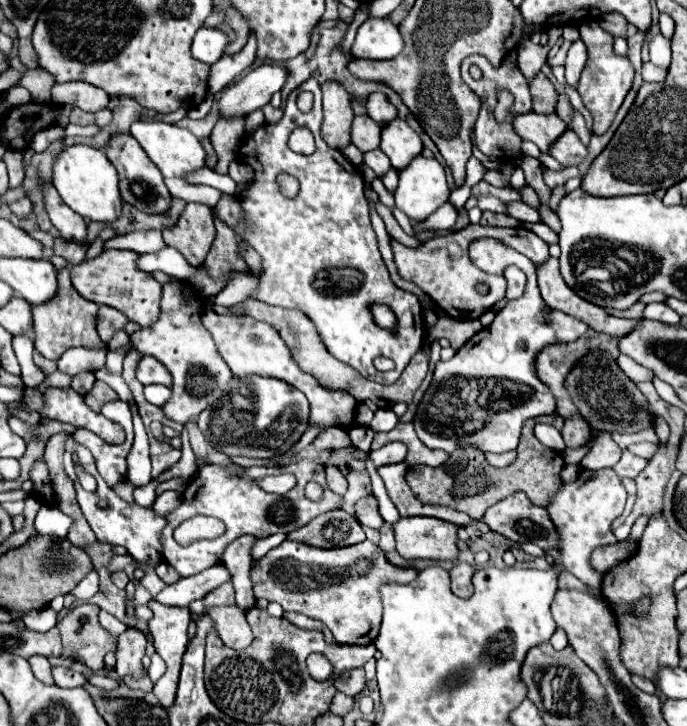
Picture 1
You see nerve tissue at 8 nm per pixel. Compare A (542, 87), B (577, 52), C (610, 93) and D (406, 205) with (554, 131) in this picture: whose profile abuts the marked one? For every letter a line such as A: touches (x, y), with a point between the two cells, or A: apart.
A: touches (543, 113)
B: apart
C: apart
D: apart

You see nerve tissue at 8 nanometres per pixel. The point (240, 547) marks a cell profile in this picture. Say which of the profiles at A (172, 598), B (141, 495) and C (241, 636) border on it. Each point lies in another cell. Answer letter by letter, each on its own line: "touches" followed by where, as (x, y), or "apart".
A: touches (228, 570)
B: apart
C: touches (239, 607)

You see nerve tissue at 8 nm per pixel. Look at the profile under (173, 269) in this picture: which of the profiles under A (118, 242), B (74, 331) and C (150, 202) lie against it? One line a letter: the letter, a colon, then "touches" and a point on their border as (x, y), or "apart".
A: touches (153, 251)
B: apart
C: apart

